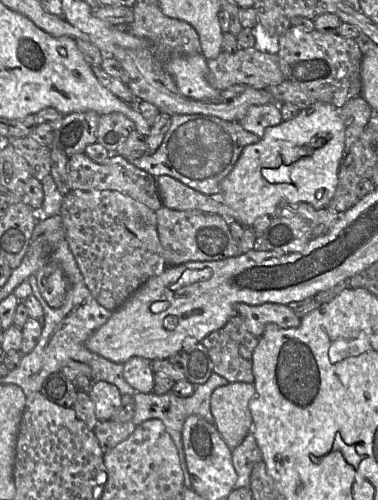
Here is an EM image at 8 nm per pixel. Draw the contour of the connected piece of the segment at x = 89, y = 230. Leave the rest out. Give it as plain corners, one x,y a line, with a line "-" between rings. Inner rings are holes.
70,190
63,198
60,215
66,240
84,282
94,299
107,310
114,312
145,282
168,267
158,236
155,211
129,196
115,190

